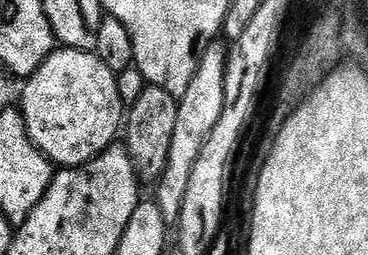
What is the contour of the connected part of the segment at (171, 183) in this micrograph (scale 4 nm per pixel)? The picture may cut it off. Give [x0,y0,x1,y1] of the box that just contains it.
[156,41,227,223]

